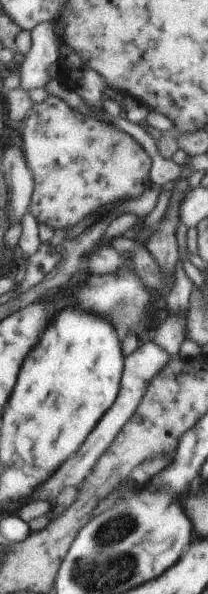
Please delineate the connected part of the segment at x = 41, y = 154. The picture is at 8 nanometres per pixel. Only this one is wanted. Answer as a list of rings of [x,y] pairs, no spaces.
[[[49,95],[43,102],[36,103],[21,126],[21,146],[35,182],[29,209],[33,217],[47,222],[54,229],[79,224],[87,219],[87,215],[107,208],[113,200],[134,199],[153,185],[151,154],[129,131],[123,130],[121,126],[112,126],[93,114],[80,114],[60,97]]]

